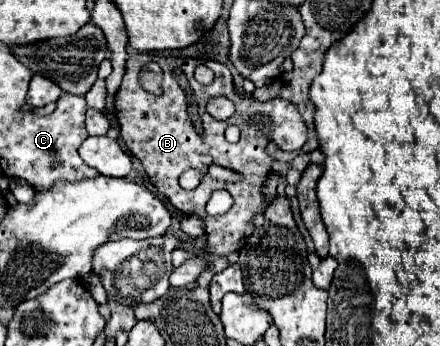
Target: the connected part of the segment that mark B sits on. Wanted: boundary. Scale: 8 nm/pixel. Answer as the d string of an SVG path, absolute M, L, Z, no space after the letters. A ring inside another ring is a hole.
M134 54L126 62L126 74L124 74L122 86L116 94L116 118L120 124L120 136L126 144L126 148L142 162L146 174L150 176L150 180L158 188L158 192L164 194L176 210L184 212L186 216L196 216L204 222L206 238L208 238L208 246L206 246L208 256L224 258L232 252L238 252L246 244L246 240L256 230L254 218L264 214L268 208L262 188L272 170L273 160L266 152L268 138L248 124L248 116L260 112L260 114L268 114L272 118L272 136L270 138L276 142L278 150L282 150L282 152L294 152L304 146L304 142L306 142L304 120L302 120L298 108L294 108L294 104L290 104L282 98L274 98L268 102L258 102L254 98L240 98L240 94L236 94L236 90L234 90L232 74L226 64L220 64L216 60L204 60L204 58L176 58L176 56L164 58L160 54L154 54L154 60L166 72L166 84L162 86L164 92L160 96L148 94L138 82L138 70L142 68L144 62L148 62L148 56L142 54L142 58L140 58L140 54ZM198 64L206 64L214 72L212 84L204 86L204 84L196 82L194 68ZM216 96L226 96L236 104L236 118L228 118L226 122L220 122L206 112L208 100L216 98ZM232 124L236 124L242 130L242 138L238 144L230 144L224 138L224 130ZM208 164L220 164L224 168L242 172L244 180L234 182L234 184L218 182L208 176ZM190 168L194 168L202 174L202 182L194 190L184 190L184 188L180 188L178 178L182 172L186 172ZM220 188L228 190L234 196L234 204L224 216L208 216L206 202L208 202L210 194Z

